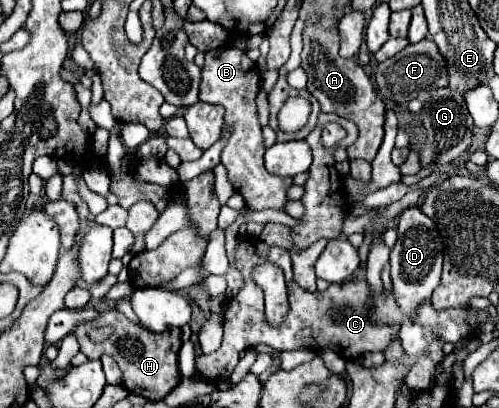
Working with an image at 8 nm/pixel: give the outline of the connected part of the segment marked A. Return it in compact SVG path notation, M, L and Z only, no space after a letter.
M312 21L306 25L304 49L302 49L302 69L308 75L306 89L318 99L320 109L324 113L336 113L358 125L360 137L348 149L350 159L362 157L366 161L372 161L384 139L384 115L386 115L384 101L376 93L376 87L364 73L362 65L356 59L342 59L338 55L338 47L340 47L340 39L336 27L330 31L322 31Z

